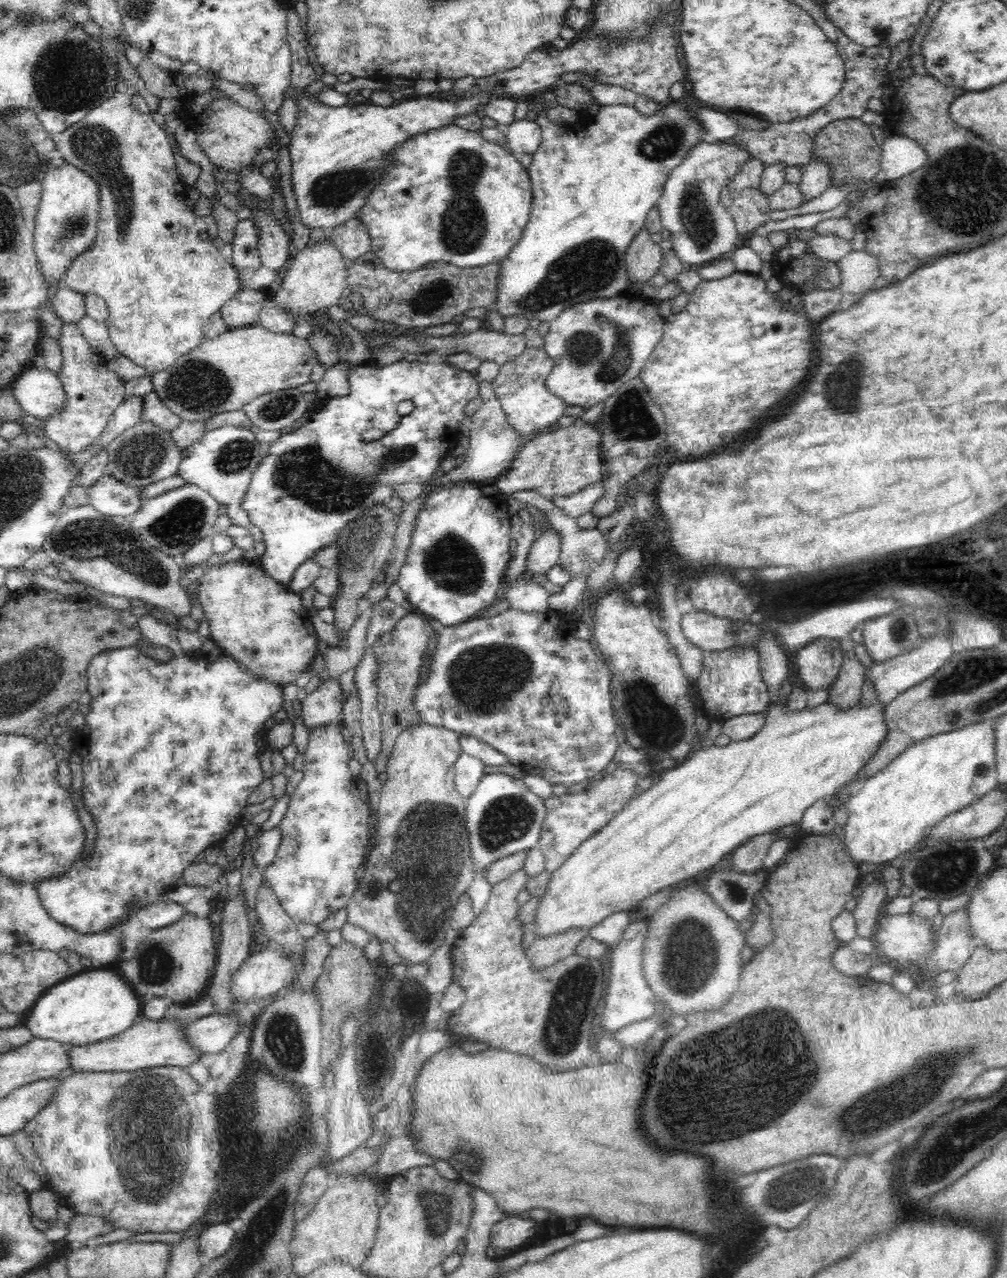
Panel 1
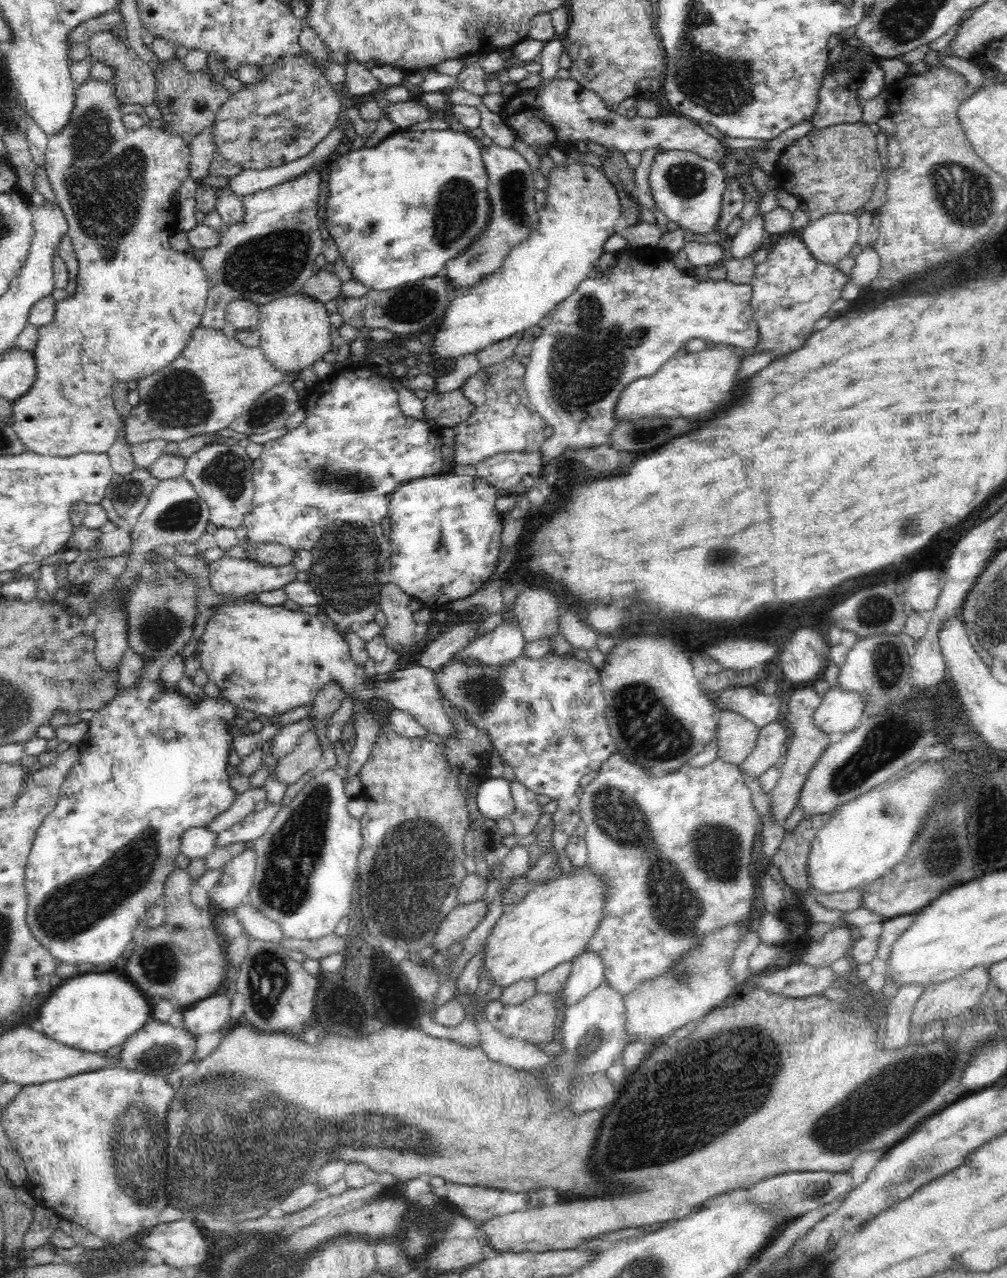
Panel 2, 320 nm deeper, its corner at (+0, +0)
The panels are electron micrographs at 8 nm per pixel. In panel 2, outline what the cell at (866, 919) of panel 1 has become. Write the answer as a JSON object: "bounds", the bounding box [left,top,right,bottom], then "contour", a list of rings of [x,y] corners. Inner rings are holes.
{"bounds":[800,924,854,966],"contour":[[[836,924],[832,926],[832,928],[827,931],[822,940],[812,941],[802,952],[802,956],[800,956],[800,962],[804,962],[808,966],[831,966],[834,960],[838,960],[838,958],[842,958],[842,956],[846,955],[851,948],[850,942],[852,942],[852,936],[850,935],[854,930],[852,927],[846,926],[845,924]]]}

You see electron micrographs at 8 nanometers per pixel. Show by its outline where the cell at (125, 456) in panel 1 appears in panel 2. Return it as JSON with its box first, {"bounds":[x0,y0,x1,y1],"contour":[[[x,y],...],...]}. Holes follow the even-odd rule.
{"bounds":[106,468,160,523],"contour":[[[137,468],[127,475],[118,475],[114,473],[110,484],[106,490],[106,496],[112,500],[114,510],[118,513],[120,518],[133,523],[136,521],[138,516],[142,514],[149,496],[153,491],[153,488],[160,482],[157,478],[154,478],[149,474],[149,468]]]}

